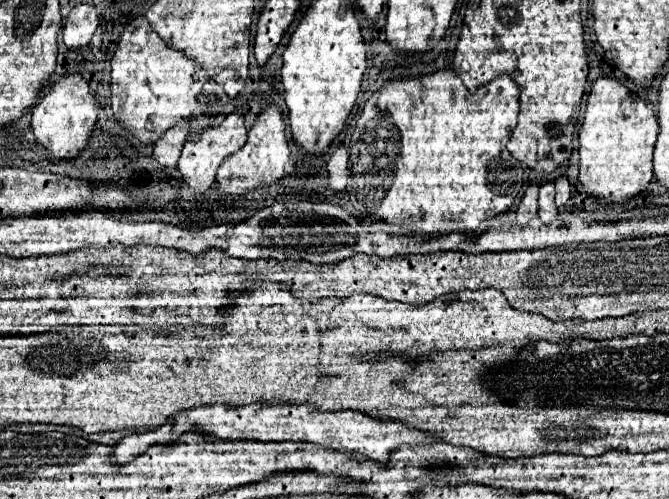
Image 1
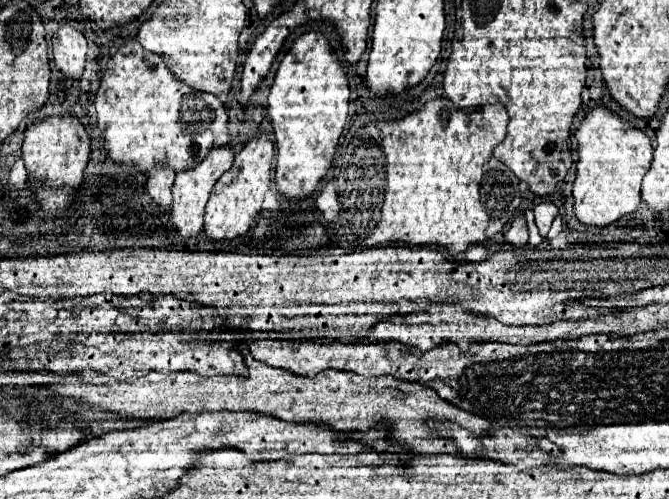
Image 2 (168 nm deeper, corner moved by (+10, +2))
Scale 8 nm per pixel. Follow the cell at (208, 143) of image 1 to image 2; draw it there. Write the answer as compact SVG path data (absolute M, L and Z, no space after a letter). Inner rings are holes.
M220 147L220 149L212 149L210 155L192 171L182 171L176 175L176 181L172 185L172 195L174 195L172 223L184 241L188 241L190 237L196 237L202 231L204 207L206 207L206 201L210 197L210 189L216 185L218 177L222 177L222 173L226 173L226 169L230 169L232 161L234 161L232 147Z

